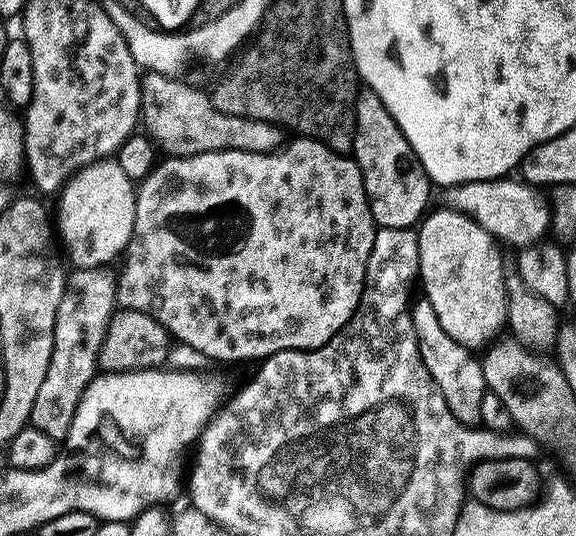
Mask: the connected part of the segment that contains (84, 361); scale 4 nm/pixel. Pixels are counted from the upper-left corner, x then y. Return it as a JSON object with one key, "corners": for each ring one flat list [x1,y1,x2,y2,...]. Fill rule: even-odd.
{"corners":[[104,267,73,268,67,282,67,292,58,304,57,319,54,321,53,353,30,416,30,425,55,443,63,443,67,439,78,403,98,373,97,351,104,338,105,327,118,305,116,281,113,274,111,277,107,271]]}

